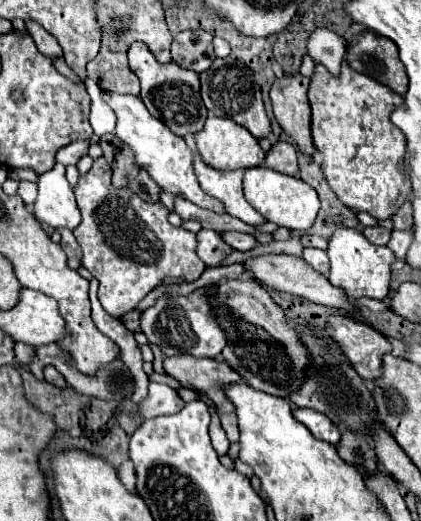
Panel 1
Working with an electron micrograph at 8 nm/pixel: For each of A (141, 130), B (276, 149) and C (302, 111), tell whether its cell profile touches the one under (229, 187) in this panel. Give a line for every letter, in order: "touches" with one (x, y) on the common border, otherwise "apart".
A: touches (202, 188)
B: apart
C: apart

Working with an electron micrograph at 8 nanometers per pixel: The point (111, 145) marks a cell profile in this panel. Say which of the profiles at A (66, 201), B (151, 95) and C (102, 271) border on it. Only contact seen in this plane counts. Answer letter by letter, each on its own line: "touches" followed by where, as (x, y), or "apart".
A: apart
B: apart
C: touches (125, 187)

